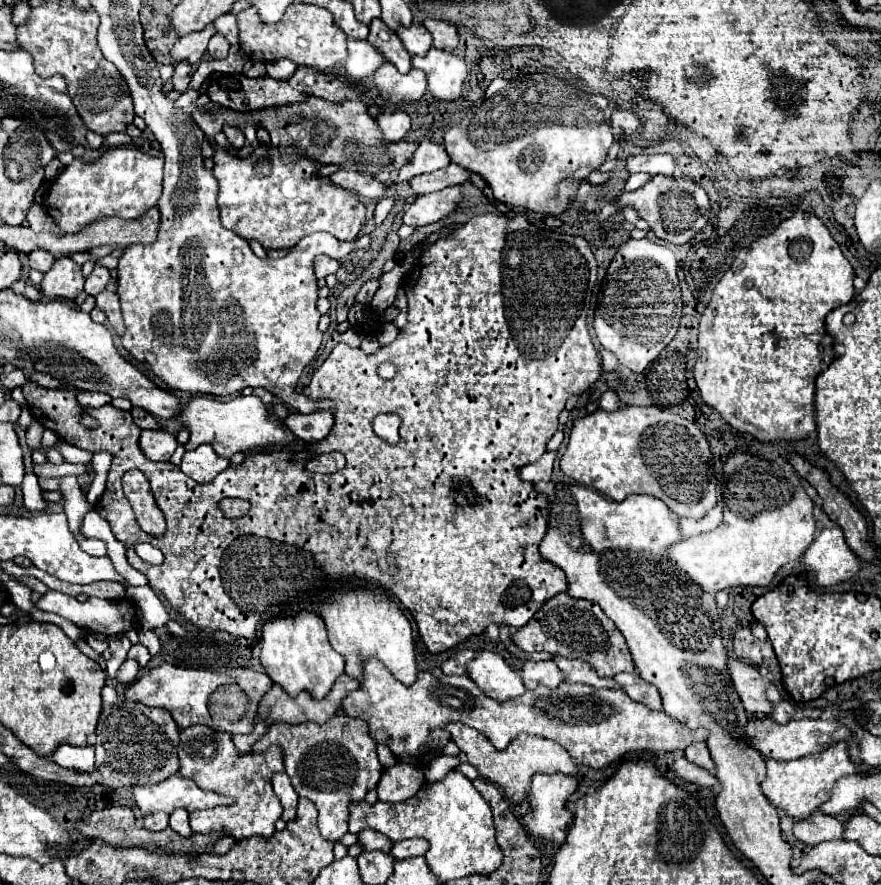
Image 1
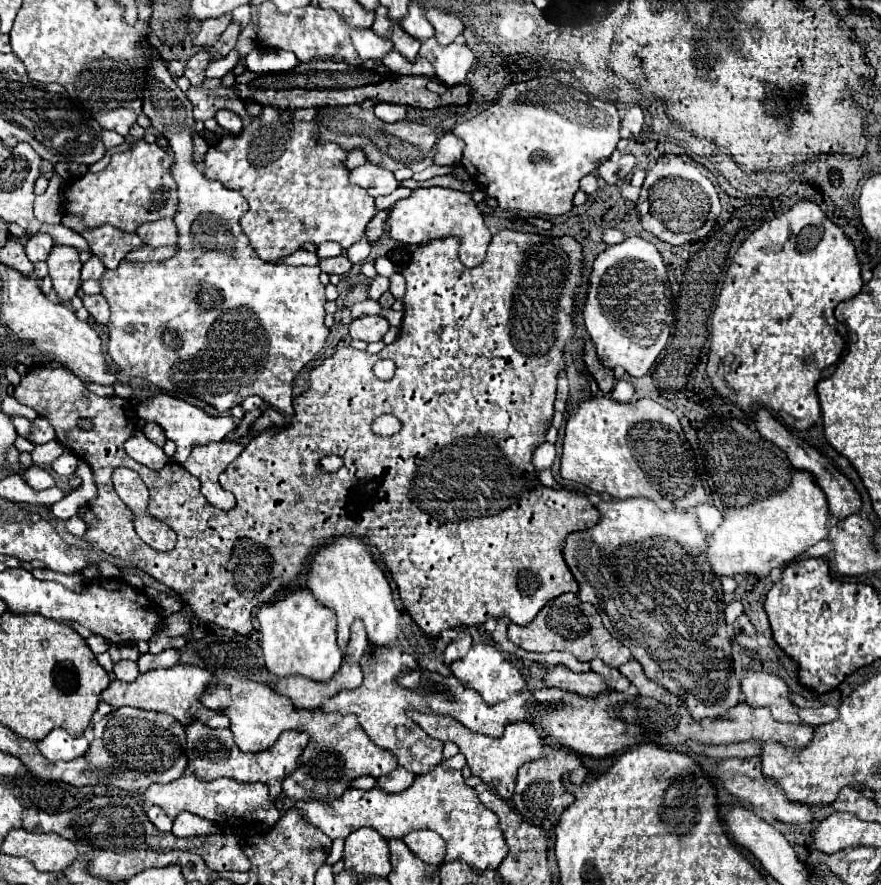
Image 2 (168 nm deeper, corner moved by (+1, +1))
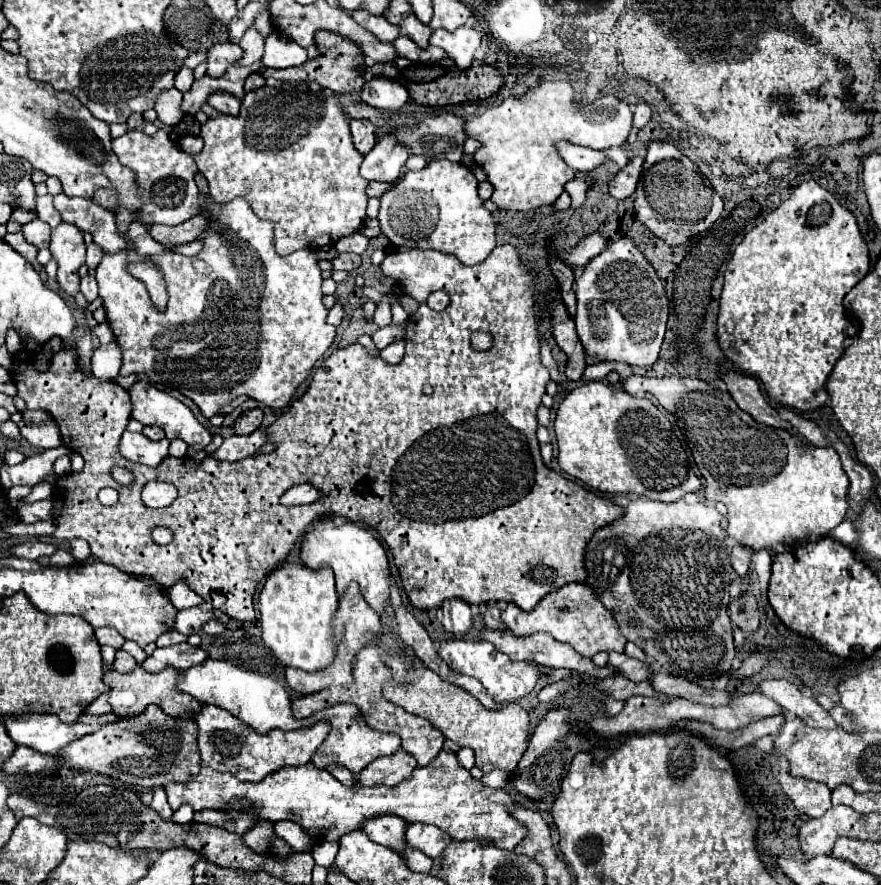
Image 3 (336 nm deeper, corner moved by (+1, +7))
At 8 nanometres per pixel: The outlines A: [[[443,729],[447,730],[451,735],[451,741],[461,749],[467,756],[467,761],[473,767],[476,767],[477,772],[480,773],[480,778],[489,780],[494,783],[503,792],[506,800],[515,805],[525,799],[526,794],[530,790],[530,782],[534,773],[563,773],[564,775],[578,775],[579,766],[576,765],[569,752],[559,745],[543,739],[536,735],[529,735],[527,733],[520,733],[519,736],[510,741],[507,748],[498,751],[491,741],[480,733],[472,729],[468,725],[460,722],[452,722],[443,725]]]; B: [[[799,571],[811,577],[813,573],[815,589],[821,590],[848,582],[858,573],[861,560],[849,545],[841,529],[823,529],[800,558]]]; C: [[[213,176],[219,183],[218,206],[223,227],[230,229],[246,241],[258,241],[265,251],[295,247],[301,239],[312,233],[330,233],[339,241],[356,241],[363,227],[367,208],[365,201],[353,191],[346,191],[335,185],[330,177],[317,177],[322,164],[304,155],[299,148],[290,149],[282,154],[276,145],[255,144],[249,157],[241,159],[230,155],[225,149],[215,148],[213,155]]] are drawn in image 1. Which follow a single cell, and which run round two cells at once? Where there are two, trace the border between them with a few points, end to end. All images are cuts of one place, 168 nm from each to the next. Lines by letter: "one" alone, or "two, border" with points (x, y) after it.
A: one
B: one
C: one

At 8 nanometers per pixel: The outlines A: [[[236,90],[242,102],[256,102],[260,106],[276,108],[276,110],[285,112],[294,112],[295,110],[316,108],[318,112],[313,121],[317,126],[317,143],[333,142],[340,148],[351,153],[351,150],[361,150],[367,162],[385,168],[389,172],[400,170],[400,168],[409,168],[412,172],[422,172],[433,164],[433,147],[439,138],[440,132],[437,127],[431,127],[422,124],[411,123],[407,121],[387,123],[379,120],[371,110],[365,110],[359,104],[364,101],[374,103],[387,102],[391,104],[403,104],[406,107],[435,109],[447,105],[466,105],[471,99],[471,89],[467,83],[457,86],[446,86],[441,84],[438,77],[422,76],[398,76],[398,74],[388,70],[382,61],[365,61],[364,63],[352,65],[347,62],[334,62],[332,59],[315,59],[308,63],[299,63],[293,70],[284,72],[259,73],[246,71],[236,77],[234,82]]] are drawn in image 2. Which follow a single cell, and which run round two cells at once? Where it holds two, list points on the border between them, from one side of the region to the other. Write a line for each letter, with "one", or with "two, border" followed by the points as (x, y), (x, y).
A: two, border (358, 104), (321, 105), (318, 107)

